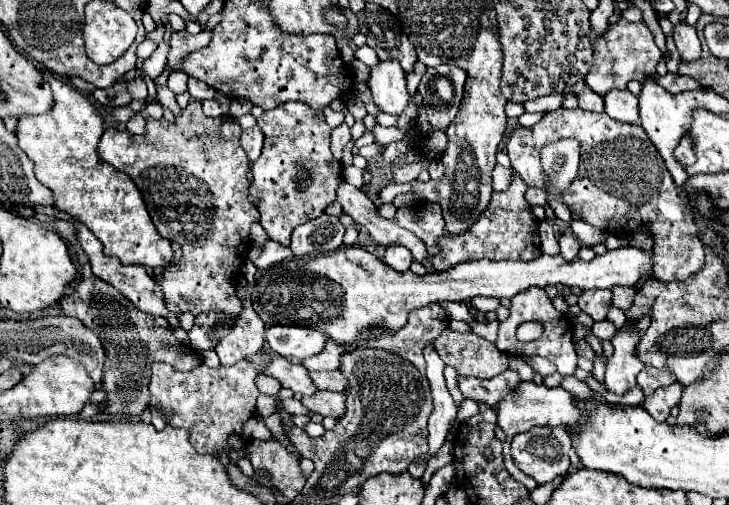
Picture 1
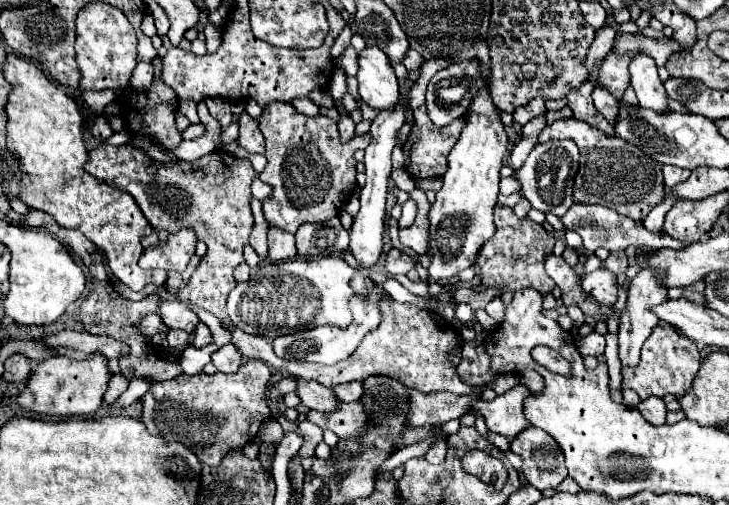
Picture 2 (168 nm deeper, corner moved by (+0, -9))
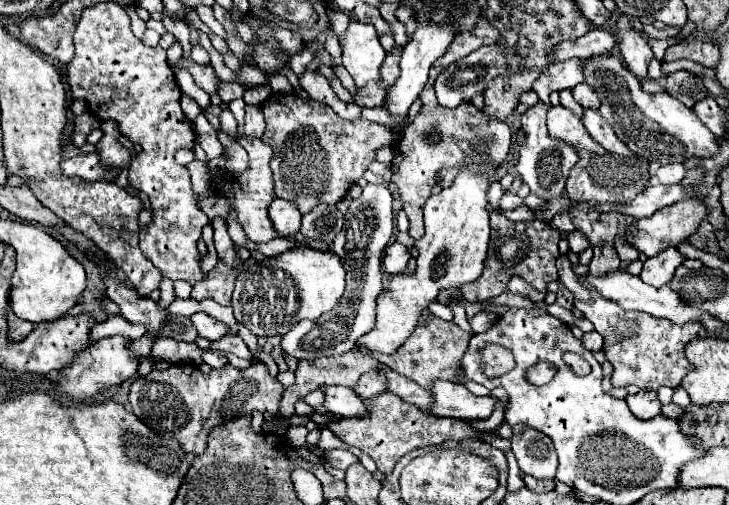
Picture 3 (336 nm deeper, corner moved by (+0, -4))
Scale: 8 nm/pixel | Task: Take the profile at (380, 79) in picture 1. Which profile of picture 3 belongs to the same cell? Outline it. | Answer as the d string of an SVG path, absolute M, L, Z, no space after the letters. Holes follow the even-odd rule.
M351 22L347 34L341 40L341 48L343 66L353 76L357 88L363 88L367 82L381 80L381 64L385 60L385 50L373 26Z

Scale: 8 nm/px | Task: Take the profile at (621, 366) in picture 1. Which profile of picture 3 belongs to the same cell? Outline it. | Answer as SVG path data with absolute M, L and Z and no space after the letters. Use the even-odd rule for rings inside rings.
M667 248L667 250L659 252L657 256L647 258L639 276L643 282L649 282L651 286L661 288L667 282L671 282L677 266L681 266L683 260L685 258L677 252L677 248Z

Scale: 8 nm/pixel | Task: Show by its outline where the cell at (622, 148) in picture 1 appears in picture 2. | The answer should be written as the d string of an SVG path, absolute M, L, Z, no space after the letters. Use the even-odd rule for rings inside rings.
M573 117L557 119L551 125L547 125L539 135L539 143L549 139L573 139L581 151L581 165L573 187L573 199L577 203L599 203L637 221L643 221L647 213L657 203L661 203L665 191L661 165L647 157L635 145L621 141L619 137L607 137L595 127Z

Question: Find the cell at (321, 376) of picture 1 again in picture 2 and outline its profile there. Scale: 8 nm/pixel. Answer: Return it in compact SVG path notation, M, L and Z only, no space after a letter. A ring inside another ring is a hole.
M361 381L341 383L341 385L333 387L333 391L337 393L337 397L341 401L359 401L363 397L363 385L361 385Z

